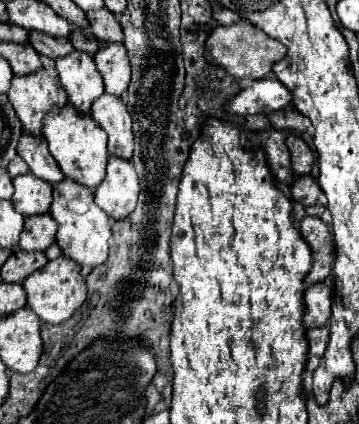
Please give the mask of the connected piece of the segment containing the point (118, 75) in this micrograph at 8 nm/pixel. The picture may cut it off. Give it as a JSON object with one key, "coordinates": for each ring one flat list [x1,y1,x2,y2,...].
{"coordinates":[[101,43,95,53,97,69,105,81,105,91,113,95,123,95,129,85,131,67,123,43]]}

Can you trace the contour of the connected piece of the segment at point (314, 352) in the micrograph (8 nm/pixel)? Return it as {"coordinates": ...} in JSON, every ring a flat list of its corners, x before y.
{"coordinates":[[329,327,309,329,305,335,307,335,307,339,309,339,309,361,305,363,305,373,311,375,311,373,317,369,319,359,323,357,323,353,325,353,325,349,327,349]]}

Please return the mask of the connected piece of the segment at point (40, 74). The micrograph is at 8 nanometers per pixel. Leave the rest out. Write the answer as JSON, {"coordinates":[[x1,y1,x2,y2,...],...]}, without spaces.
{"coordinates":[[47,67,29,75,13,77,7,97,23,127,33,135,41,135,43,117,53,107,63,107,63,103,67,103,67,95,57,79,57,71,49,71]]}

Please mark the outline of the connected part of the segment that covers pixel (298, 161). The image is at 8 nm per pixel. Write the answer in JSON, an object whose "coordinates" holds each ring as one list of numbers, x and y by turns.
{"coordinates":[[293,133,287,135,285,143,287,143,289,153,291,153,291,171,295,175,307,175,313,167,313,161,315,161,315,157,313,157,311,149,307,147,307,143,301,137,293,135]]}

